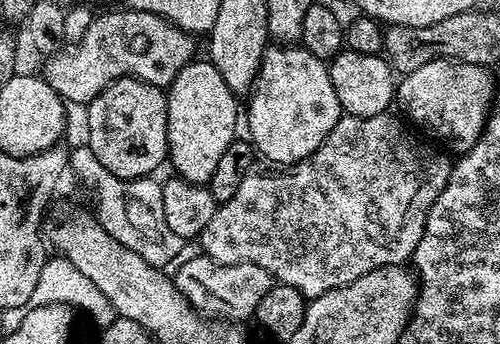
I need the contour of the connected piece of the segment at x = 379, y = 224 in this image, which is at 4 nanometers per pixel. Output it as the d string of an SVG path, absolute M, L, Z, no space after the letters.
M388 112L362 118L352 114L343 114L337 120L337 124L333 124L333 132L329 132L329 136L325 136L321 148L317 148L317 152L313 152L305 160L294 162L288 166L278 164L251 166L249 172L245 172L245 177L241 180L236 194L229 196L229 200L216 205L213 220L209 220L209 224L205 224L205 228L199 233L197 245L203 249L200 251L206 257L221 264L241 264L242 262L257 264L257 268L265 268L265 272L269 272L276 283L289 288L297 288L297 292L301 292L308 300L321 296L333 288L353 284L353 280L361 280L361 276L365 276L377 268L404 265L415 253L427 223L429 208L433 208L437 196L441 196L451 175L453 162L452 159L446 158L448 155L442 149L434 150L429 143L422 142L417 135L411 134L412 127L402 117L394 118L393 115L394 113Z

